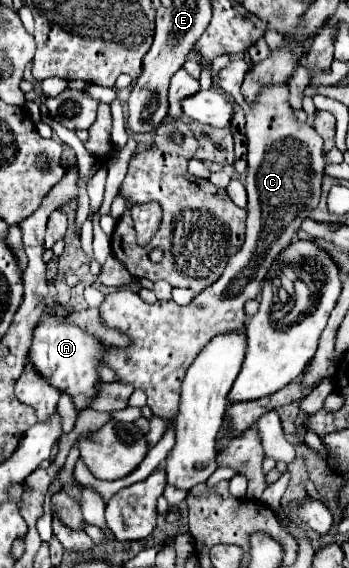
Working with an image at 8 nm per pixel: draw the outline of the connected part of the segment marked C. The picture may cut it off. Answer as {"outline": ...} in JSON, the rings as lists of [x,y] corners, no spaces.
{"outline":[[[232,60],[218,78],[220,86],[230,92],[246,112],[248,174],[244,186],[248,192],[248,228],[244,246],[228,260],[224,274],[212,286],[196,294],[186,306],[178,306],[174,300],[156,300],[154,304],[148,304],[130,290],[110,292],[100,304],[100,322],[120,330],[132,340],[132,344],[124,348],[106,344],[102,348],[102,362],[116,372],[118,382],[144,390],[152,414],[164,420],[176,416],[180,382],[204,342],[222,330],[244,328],[244,302],[256,298],[260,282],[272,262],[294,242],[304,218],[322,198],[322,138],[312,126],[296,122],[288,104],[288,84],[268,86],[260,92],[254,104],[246,104],[240,94],[240,84],[248,70],[244,60]]]}

